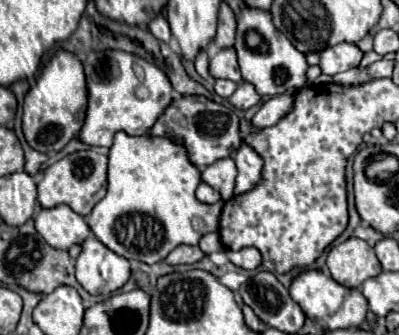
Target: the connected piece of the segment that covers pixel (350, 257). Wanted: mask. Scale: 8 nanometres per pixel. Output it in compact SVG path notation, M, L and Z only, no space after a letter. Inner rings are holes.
M356 237L334 245L328 253L326 267L330 275L344 287L360 287L366 279L382 273L374 249Z

